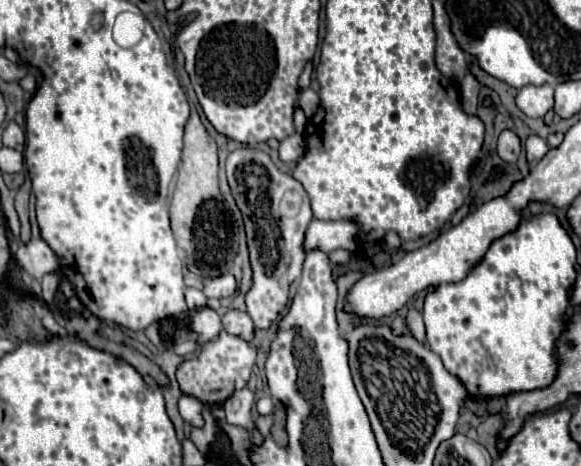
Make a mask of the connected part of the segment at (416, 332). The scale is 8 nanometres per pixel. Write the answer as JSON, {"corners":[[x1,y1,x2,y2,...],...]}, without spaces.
{"corners":[[410,309,410,311,408,311,406,327,410,329,410,333,412,333,422,345,426,345,426,331,424,331,424,321,422,321,420,311,416,311,416,309]]}

